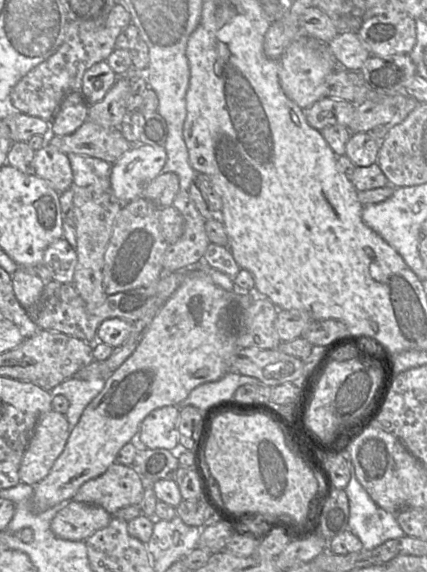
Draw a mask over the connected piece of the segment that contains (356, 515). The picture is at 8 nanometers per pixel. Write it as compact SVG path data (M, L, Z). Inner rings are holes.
M353 467L344 488L349 502L348 529L356 535L363 549L371 550L388 540L405 536L396 515L380 508L356 478Z

